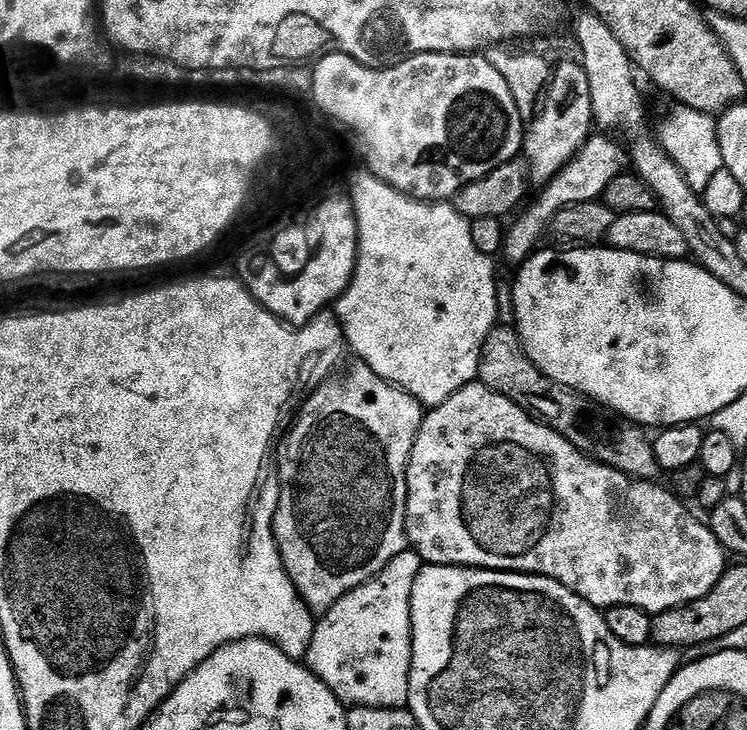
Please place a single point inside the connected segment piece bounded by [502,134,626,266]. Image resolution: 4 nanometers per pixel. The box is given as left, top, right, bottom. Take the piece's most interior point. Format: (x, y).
(584, 179)

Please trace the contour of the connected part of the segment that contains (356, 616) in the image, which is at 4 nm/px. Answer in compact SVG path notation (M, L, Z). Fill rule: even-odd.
M405 550L402 554L398 554L398 558L394 558L380 571L380 575L377 579L367 580L365 584L358 586L353 592L347 592L330 611L323 613L323 615L319 617L316 629L312 635L312 641L308 647L306 664L310 671L336 695L337 700L339 700L341 704L351 706L352 708L393 708L395 710L403 709L405 705L407 705L407 694L413 691L414 688L410 682L410 670L412 669L411 590L414 589L414 582L418 578L421 567L422 561L420 555L417 554L417 552Z

